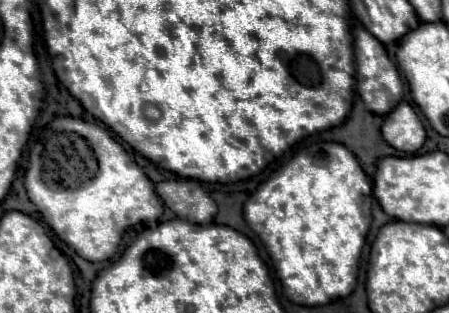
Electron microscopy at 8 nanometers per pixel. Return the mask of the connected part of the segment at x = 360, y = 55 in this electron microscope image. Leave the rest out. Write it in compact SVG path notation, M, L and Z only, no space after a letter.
M364 27L354 29L354 51L356 51L356 89L370 113L388 115L402 99L402 79L398 68L386 55L382 43L368 33Z

